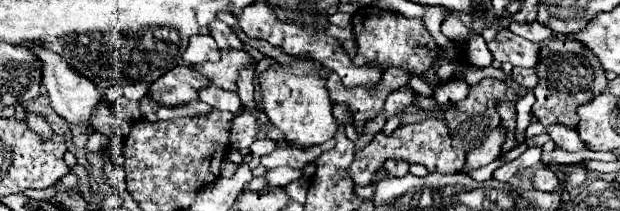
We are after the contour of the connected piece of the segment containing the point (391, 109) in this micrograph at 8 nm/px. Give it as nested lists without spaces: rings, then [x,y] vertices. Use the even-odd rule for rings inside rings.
[[[410,85],[400,87],[385,100],[384,109],[387,119],[409,107],[414,101],[415,91]]]

